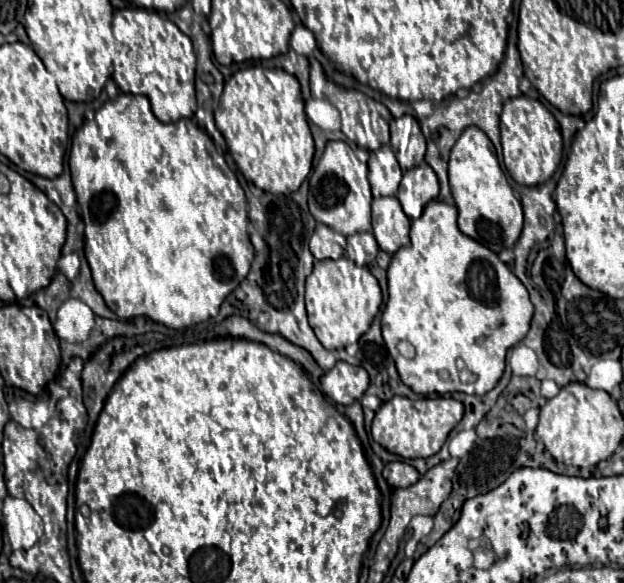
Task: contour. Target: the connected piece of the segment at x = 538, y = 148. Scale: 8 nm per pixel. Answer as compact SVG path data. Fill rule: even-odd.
M526 95L508 99L500 115L500 133L504 165L516 183L538 185L552 177L562 159L563 140L554 115L538 99L530 99Z

